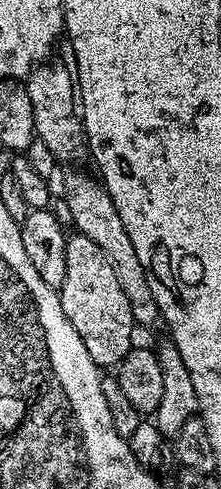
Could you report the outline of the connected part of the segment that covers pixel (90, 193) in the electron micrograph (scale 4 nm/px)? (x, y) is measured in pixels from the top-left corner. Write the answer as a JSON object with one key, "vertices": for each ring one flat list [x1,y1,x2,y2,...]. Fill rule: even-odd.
{"vertices":[[70,173,62,181,62,189,66,192,66,209,74,220,74,229,88,235,104,255,108,255,108,263,112,263,112,271,116,280,128,298,128,307,132,307,132,315,139,326,158,325,160,318,156,299,152,295,152,287,148,284,148,275,144,275,144,267,140,259,136,259,136,247,132,247,132,239,128,239,128,231,124,231,124,219,120,219,120,211,116,211,116,203,108,195,106,186,97,176,89,177,86,173]]}

